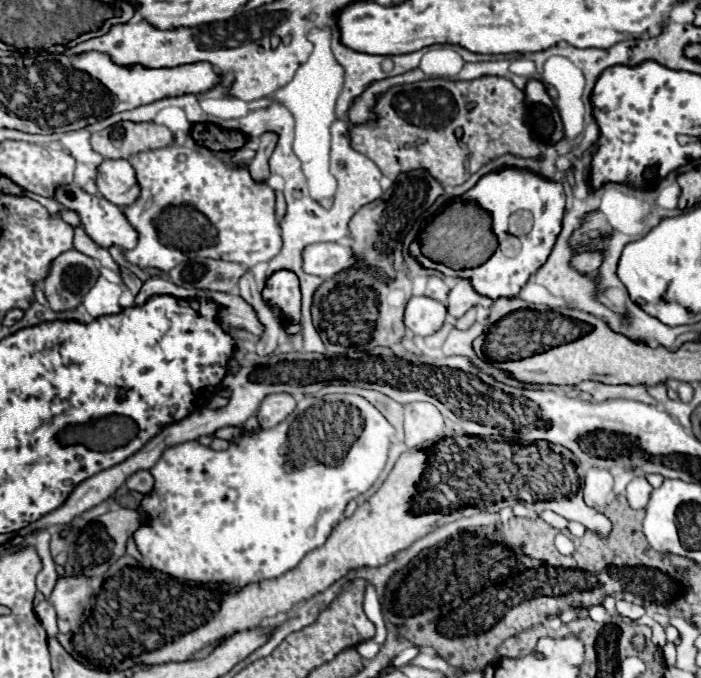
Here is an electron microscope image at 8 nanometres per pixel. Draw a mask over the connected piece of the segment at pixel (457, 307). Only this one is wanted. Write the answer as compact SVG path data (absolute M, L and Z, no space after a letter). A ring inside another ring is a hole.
M460 279L460 281L456 283L456 287L454 287L454 289L450 291L450 295L448 295L448 313L458 319L458 317L462 317L470 307L476 307L476 305L490 307L490 305L492 305L492 299L478 295L466 279Z

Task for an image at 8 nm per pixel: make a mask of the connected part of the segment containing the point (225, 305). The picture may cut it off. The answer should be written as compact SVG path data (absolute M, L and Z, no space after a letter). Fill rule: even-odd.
M208 293L220 305L220 323L228 329L246 329L254 335L264 333L264 325L258 321L256 311L236 293Z

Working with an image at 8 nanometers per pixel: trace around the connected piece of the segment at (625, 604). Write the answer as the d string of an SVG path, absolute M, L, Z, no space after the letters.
M618 601L616 603L616 609L618 609L622 615L632 617L632 619L638 619L638 617L642 617L642 615L644 615L644 607L634 605L634 603L628 601Z

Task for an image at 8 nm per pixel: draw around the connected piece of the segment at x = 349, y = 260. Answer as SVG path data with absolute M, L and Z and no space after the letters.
M316 243L304 249L306 273L328 279L336 273L344 273L344 269L352 269L352 265L358 265L358 261L350 247L342 247L338 243Z

